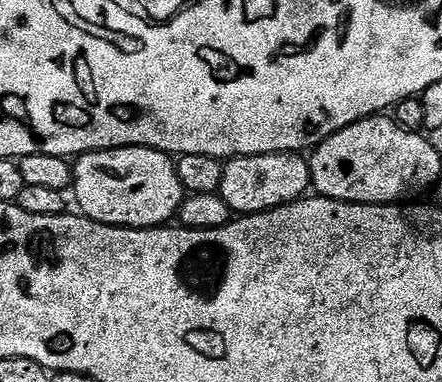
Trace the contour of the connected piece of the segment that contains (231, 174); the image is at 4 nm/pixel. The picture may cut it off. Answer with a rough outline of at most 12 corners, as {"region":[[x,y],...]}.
{"region":[[305,154],[240,155],[218,194],[235,216],[283,207],[311,190]]}

